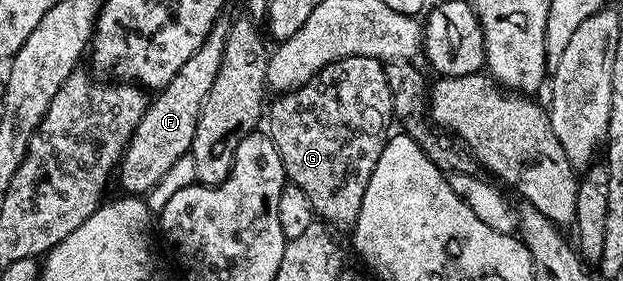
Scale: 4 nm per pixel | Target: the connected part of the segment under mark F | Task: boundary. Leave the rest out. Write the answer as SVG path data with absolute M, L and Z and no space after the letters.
M220 17L213 25L213 29L205 37L201 49L177 69L173 81L158 92L159 95L150 100L125 149L122 160L117 168L117 183L124 187L126 194L131 197L146 196L173 169L173 165L190 152L193 145L194 133L206 98L217 78L217 71L221 66L222 54L225 51L227 30L231 27L232 20Z

